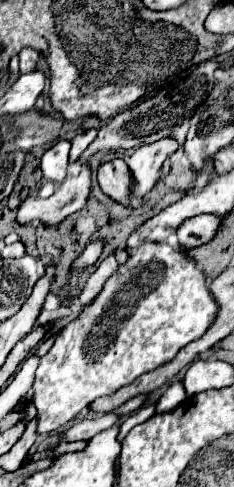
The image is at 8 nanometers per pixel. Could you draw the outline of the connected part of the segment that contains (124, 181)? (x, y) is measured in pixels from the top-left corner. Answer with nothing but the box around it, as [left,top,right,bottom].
[97,160,133,206]

